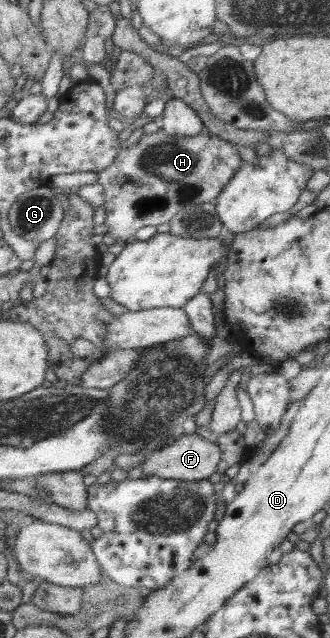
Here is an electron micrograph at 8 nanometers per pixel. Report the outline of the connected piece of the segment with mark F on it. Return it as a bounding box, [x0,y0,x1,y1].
[140,433,223,481]

